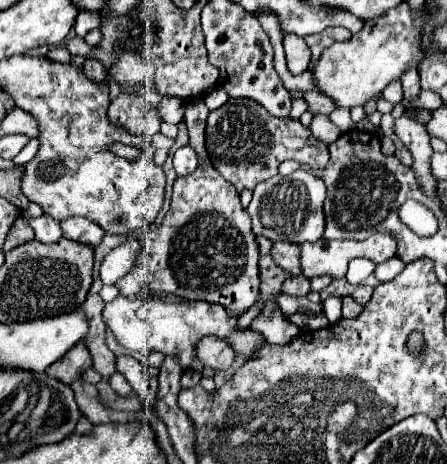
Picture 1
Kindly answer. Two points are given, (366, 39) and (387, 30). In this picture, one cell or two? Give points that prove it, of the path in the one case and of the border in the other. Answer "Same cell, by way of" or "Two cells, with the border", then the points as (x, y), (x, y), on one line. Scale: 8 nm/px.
Same cell, by way of (376, 40)

